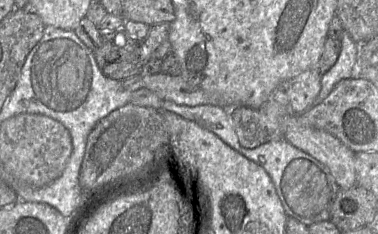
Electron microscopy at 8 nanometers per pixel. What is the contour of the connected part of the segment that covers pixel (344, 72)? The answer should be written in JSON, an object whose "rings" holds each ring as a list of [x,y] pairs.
{"rings":[[[345,30],[342,32],[340,42],[341,50],[336,63],[321,75],[321,89],[316,103],[322,102],[341,80],[359,77],[357,76],[357,58],[360,44],[355,42]]]}

